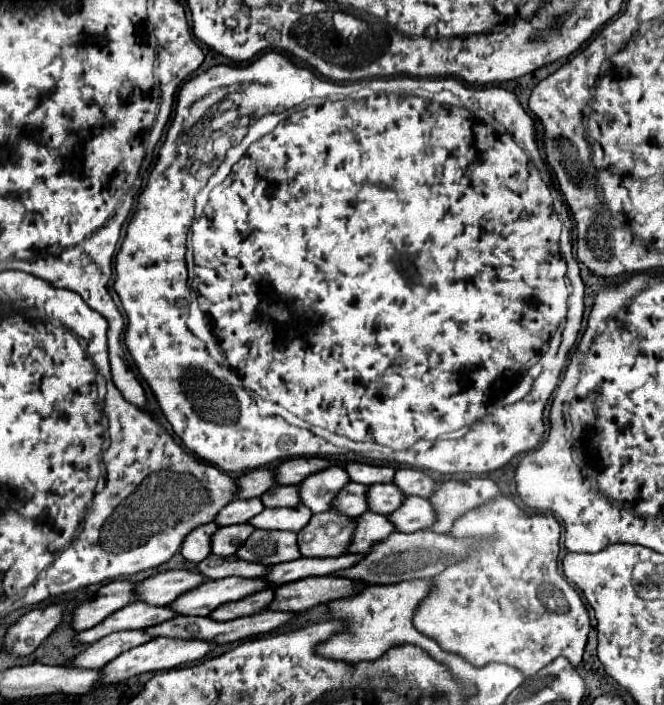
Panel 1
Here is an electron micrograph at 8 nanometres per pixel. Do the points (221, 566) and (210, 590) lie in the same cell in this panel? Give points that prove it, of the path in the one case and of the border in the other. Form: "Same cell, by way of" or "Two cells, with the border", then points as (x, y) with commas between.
Two cells, with the border (204, 580), (217, 580), (224, 579), (225, 577), (234, 576), (244, 577), (245, 579), (258, 579), (264, 577)

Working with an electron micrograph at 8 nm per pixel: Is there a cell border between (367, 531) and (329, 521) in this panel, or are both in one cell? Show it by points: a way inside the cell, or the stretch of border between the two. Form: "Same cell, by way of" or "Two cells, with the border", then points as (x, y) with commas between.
Two cells, with the border (345, 554), (345, 551), (349, 549), (350, 542), (352, 542), (354, 538), (354, 532), (357, 526), (356, 519)

